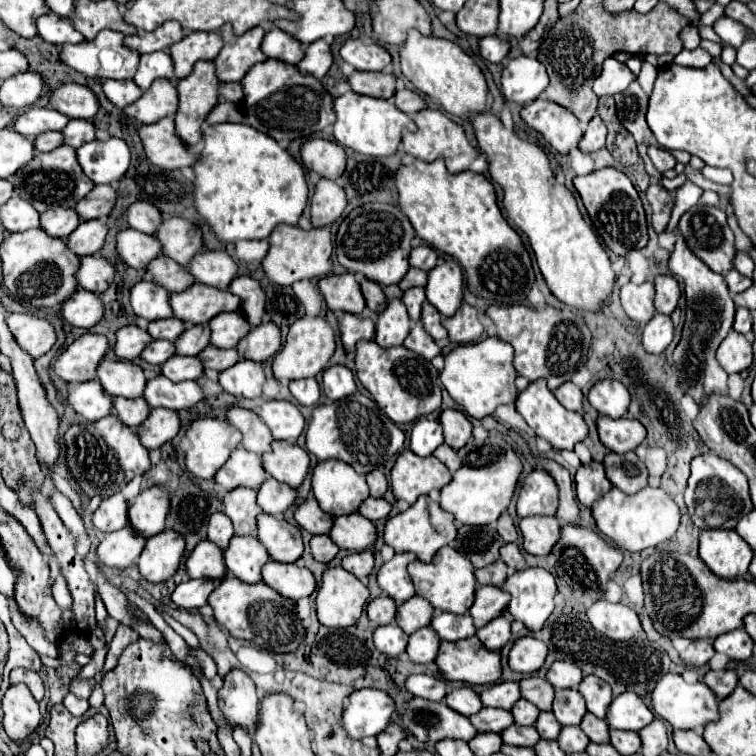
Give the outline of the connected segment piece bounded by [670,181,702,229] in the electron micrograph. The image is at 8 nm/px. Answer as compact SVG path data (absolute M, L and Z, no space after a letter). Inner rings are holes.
M686 181L682 187L676 189L676 205L674 205L674 211L672 211L670 229L676 229L678 217L682 217L682 213L686 213L690 207L694 207L698 203L700 195L702 195L702 189L698 185L694 185L692 181Z

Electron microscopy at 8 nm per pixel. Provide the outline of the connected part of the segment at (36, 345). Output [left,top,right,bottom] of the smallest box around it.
[8,313,58,359]

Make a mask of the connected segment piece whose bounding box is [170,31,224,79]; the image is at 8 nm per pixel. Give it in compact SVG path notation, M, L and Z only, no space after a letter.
M188 33L180 43L170 47L170 55L174 61L174 71L178 79L188 77L192 73L196 61L212 61L218 57L224 41L218 33Z

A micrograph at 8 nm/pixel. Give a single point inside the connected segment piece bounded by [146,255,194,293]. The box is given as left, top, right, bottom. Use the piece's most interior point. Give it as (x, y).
(166, 271)

